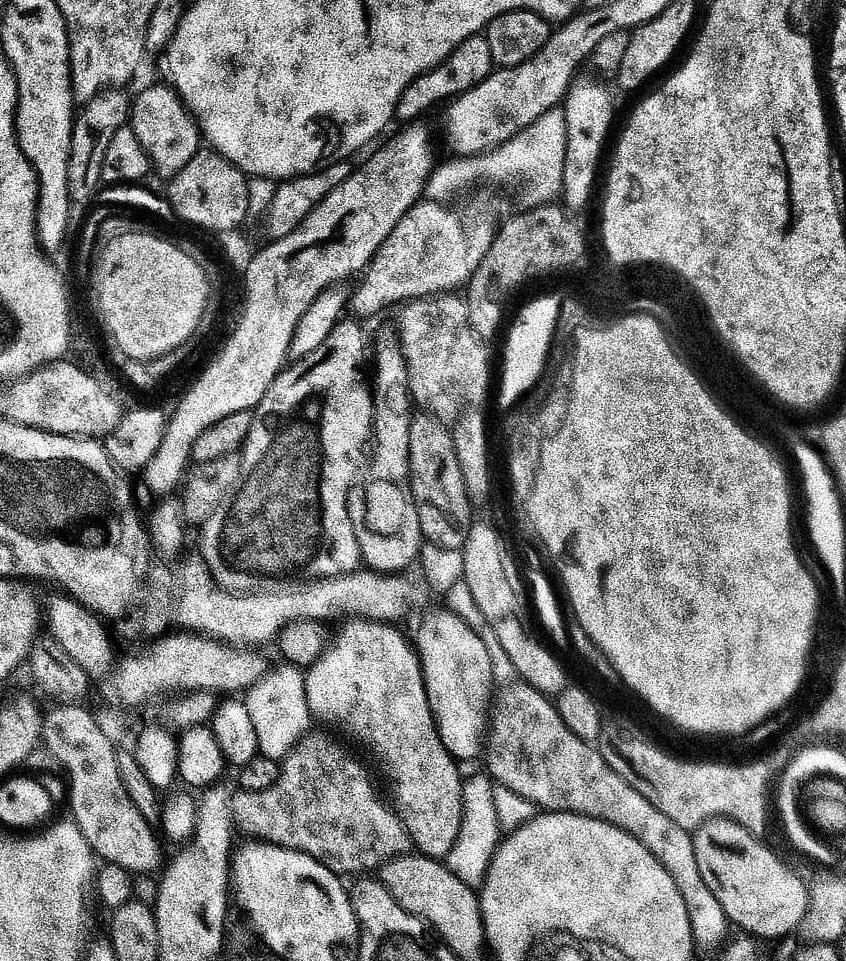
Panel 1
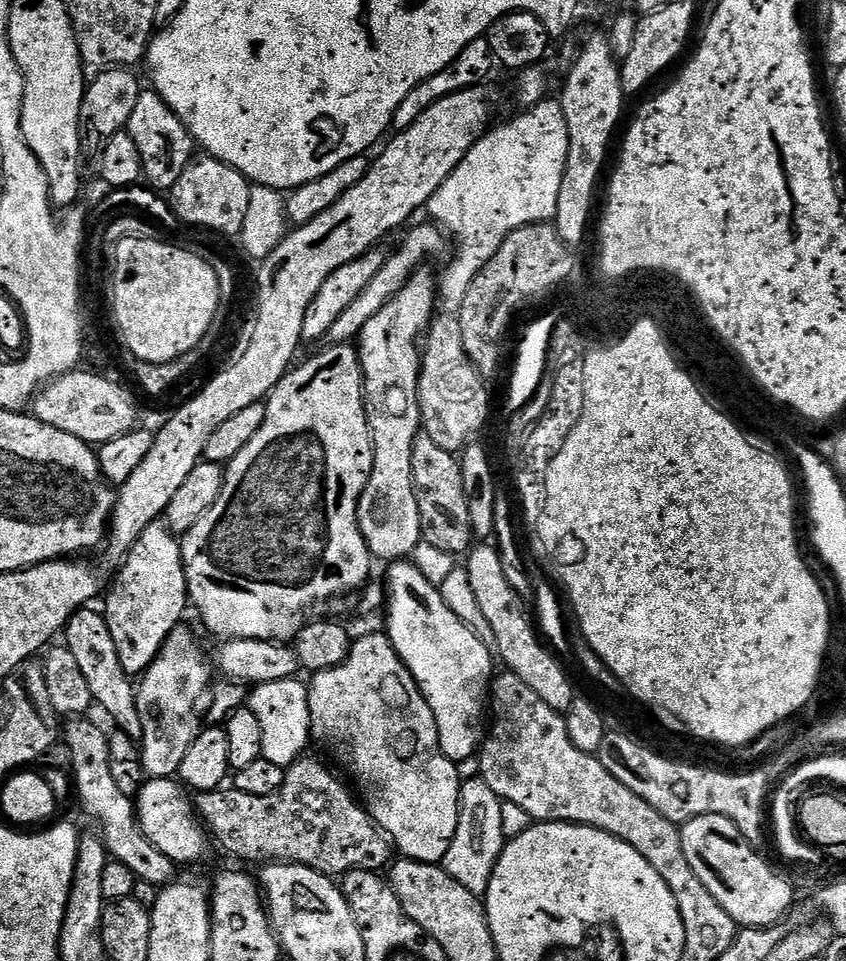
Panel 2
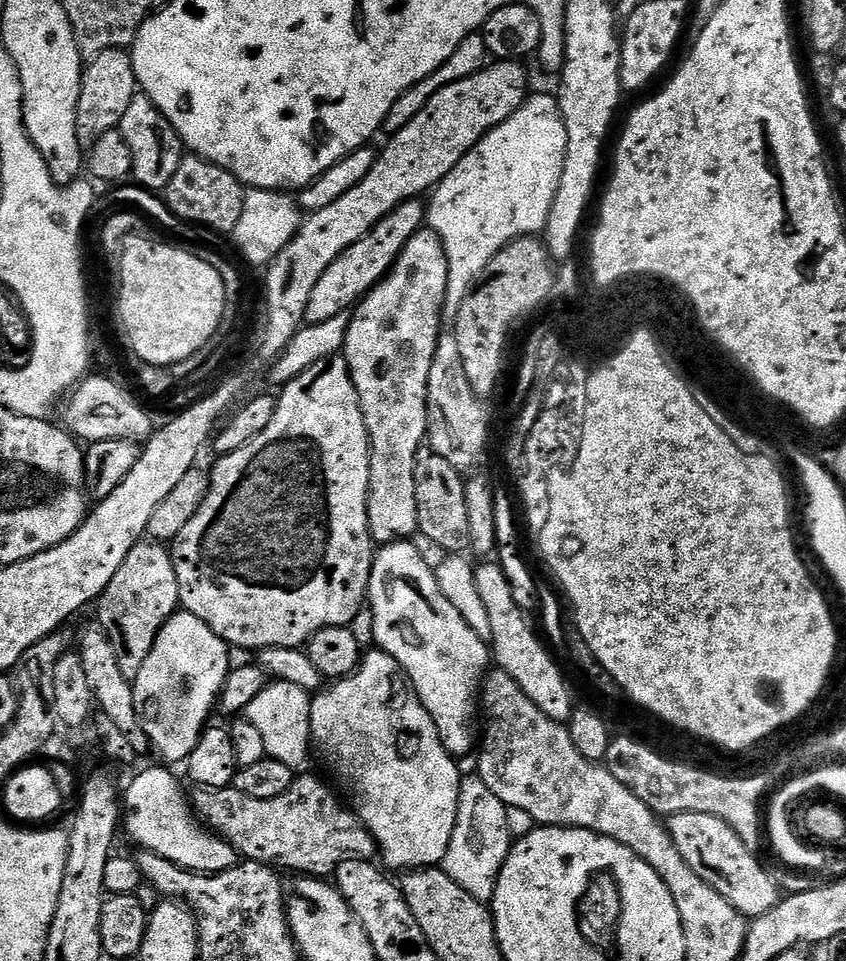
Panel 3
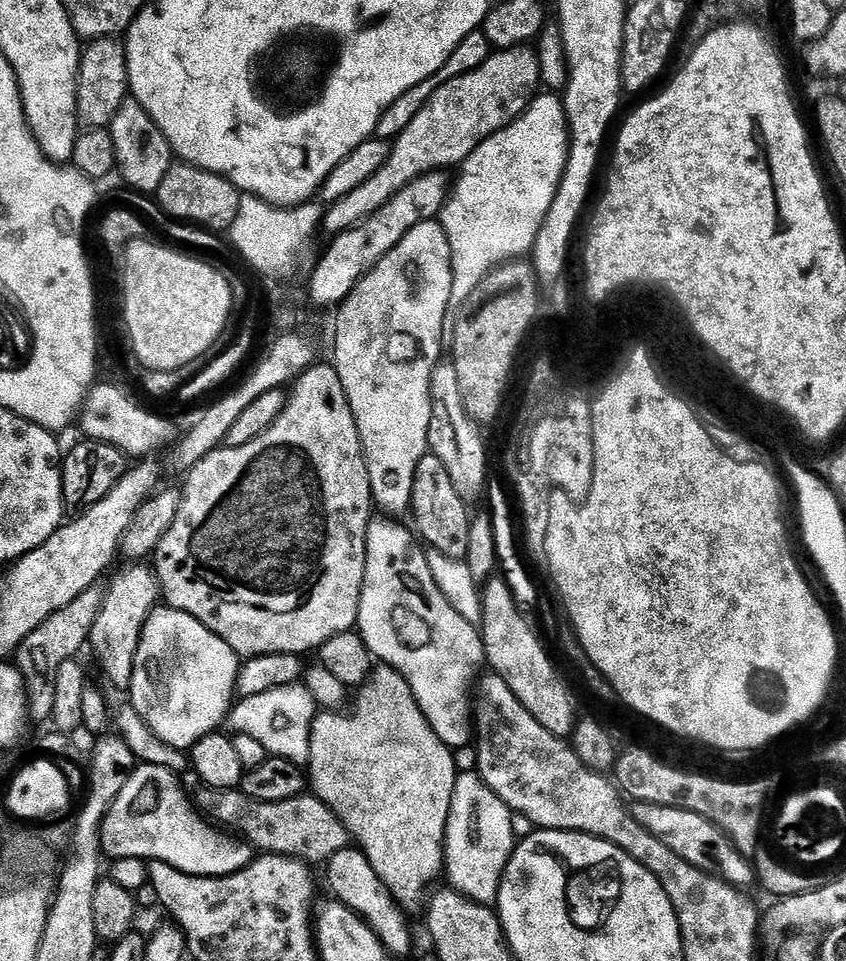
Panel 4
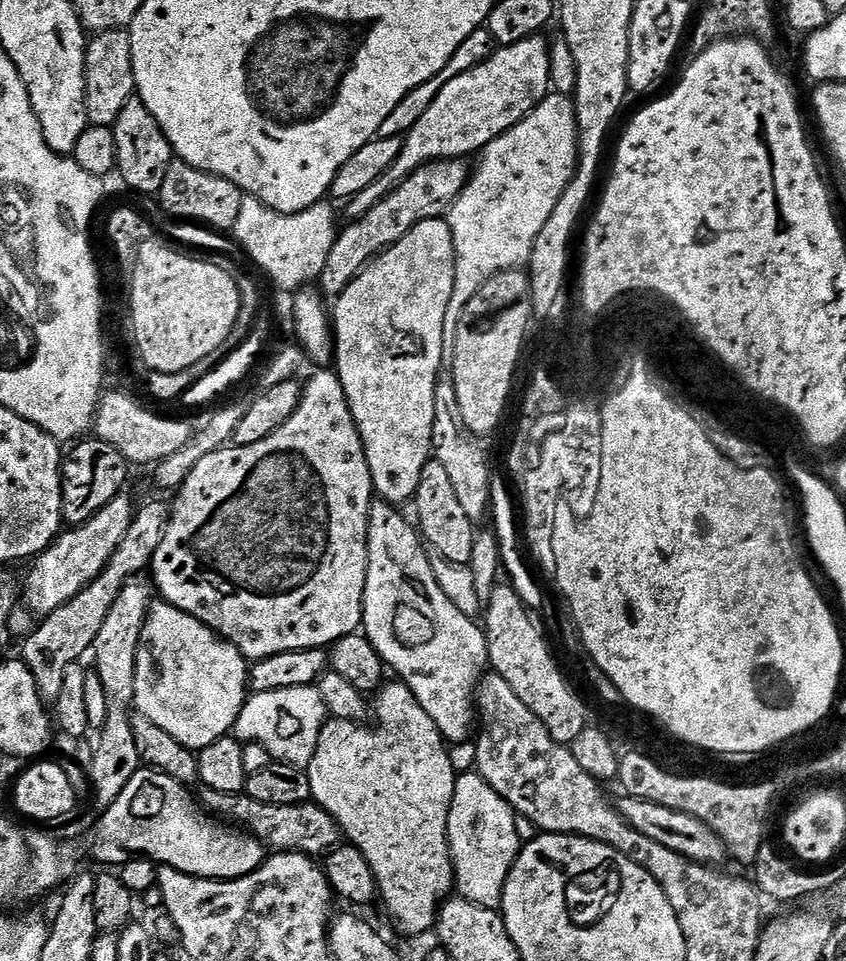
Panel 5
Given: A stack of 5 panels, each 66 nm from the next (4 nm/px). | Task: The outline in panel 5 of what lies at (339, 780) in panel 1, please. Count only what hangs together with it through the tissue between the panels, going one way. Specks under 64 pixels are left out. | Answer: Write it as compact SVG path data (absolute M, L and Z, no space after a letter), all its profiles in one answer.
M204 788L201 793L201 796L198 796L199 803L209 813L229 821L237 820L241 829L247 830L261 844L276 852L301 852L303 856L320 858L341 843L340 827L336 825L334 818L330 818L330 814L326 814L326 810L322 810L314 802L276 806L264 805L245 794L225 794L209 788Z

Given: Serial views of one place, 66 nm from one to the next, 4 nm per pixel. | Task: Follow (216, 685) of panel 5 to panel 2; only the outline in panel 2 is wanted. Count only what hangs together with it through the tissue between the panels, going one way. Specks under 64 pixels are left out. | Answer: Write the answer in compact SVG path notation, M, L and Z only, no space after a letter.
M181 626L176 628L168 637L166 642L162 646L162 650L156 655L155 660L151 661L147 665L148 668L144 672L144 677L138 680L138 687L136 688L136 705L138 706L138 718L142 718L142 743L139 745L140 749L140 761L143 764L143 770L149 777L152 778L172 778L177 775L182 766L182 758L186 758L186 750L190 750L192 740L195 738L198 731L198 725L196 725L196 719L198 720L198 713L196 710L196 703L202 698L202 694L209 691L210 683L208 679L211 678L212 672L208 669L208 660L204 657L204 652L200 649L200 644L196 641L196 636L191 632L187 626Z

